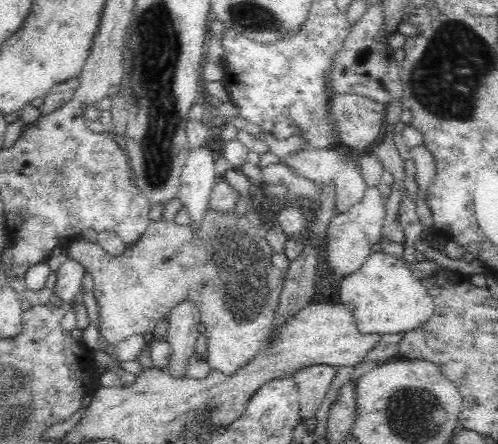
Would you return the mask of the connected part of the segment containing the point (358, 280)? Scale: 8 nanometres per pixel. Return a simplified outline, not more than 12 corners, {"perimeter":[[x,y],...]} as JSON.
{"perimeter":[[372,251],[337,301],[362,333],[416,330],[435,311],[405,260]]}

